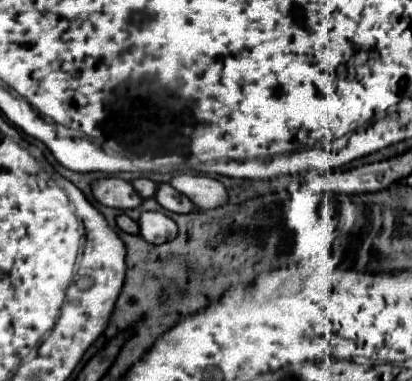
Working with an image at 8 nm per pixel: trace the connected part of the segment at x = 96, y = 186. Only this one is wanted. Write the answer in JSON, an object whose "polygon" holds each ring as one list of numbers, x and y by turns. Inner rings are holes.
{"polygon":[[119,177,97,179,91,183,91,191,101,205,115,207,115,209,133,209,143,201,141,197,137,197,135,189]]}

